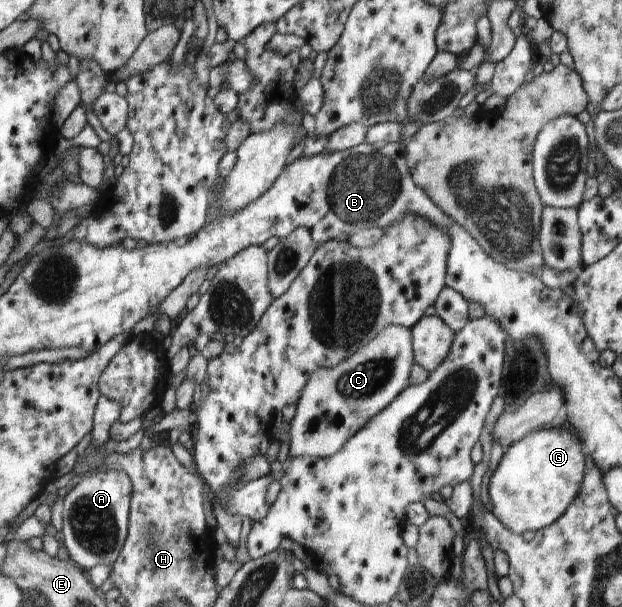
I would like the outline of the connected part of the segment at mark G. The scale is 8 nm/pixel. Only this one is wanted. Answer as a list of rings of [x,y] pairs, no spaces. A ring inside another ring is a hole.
[[[541,428],[529,431],[521,440],[504,450],[501,461],[492,472],[487,492],[491,500],[492,513],[505,528],[516,535],[522,535],[527,530],[537,532],[552,525],[578,495],[586,464],[587,453],[583,440],[579,440],[573,430]]]

